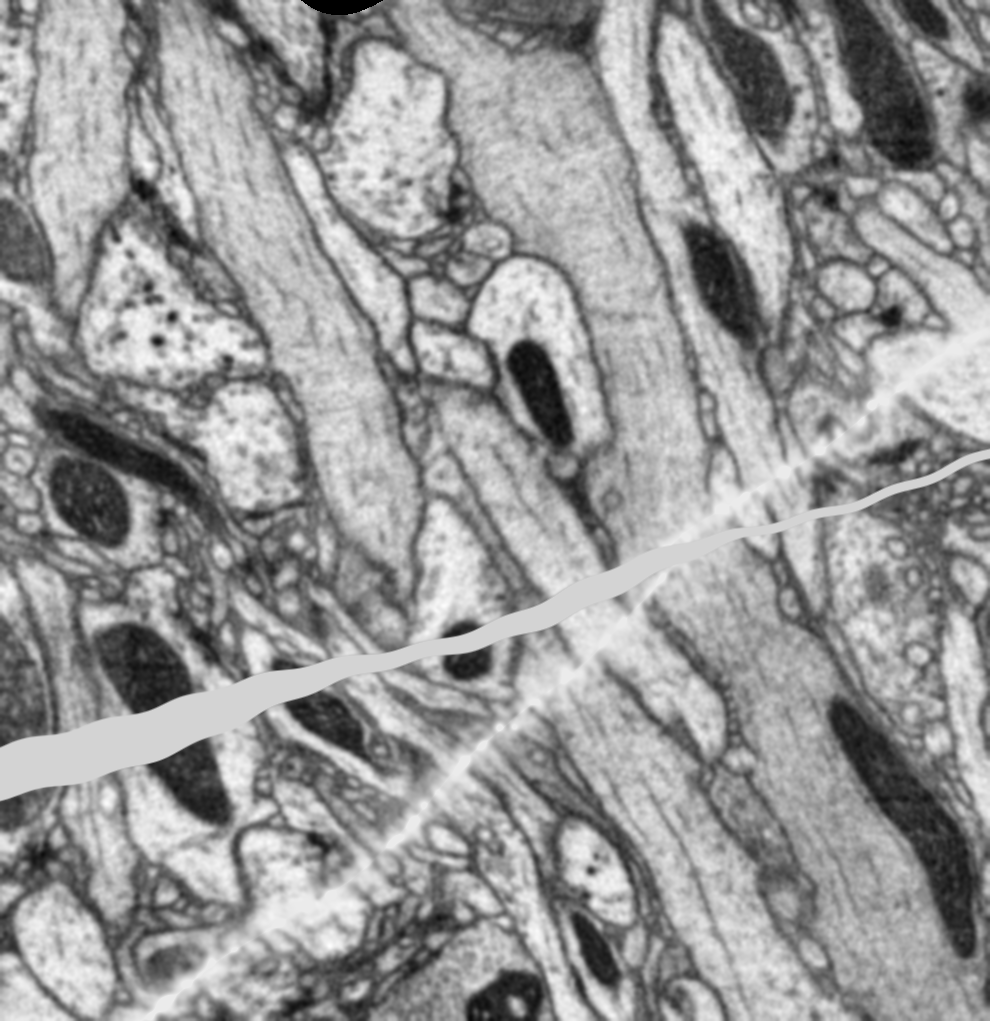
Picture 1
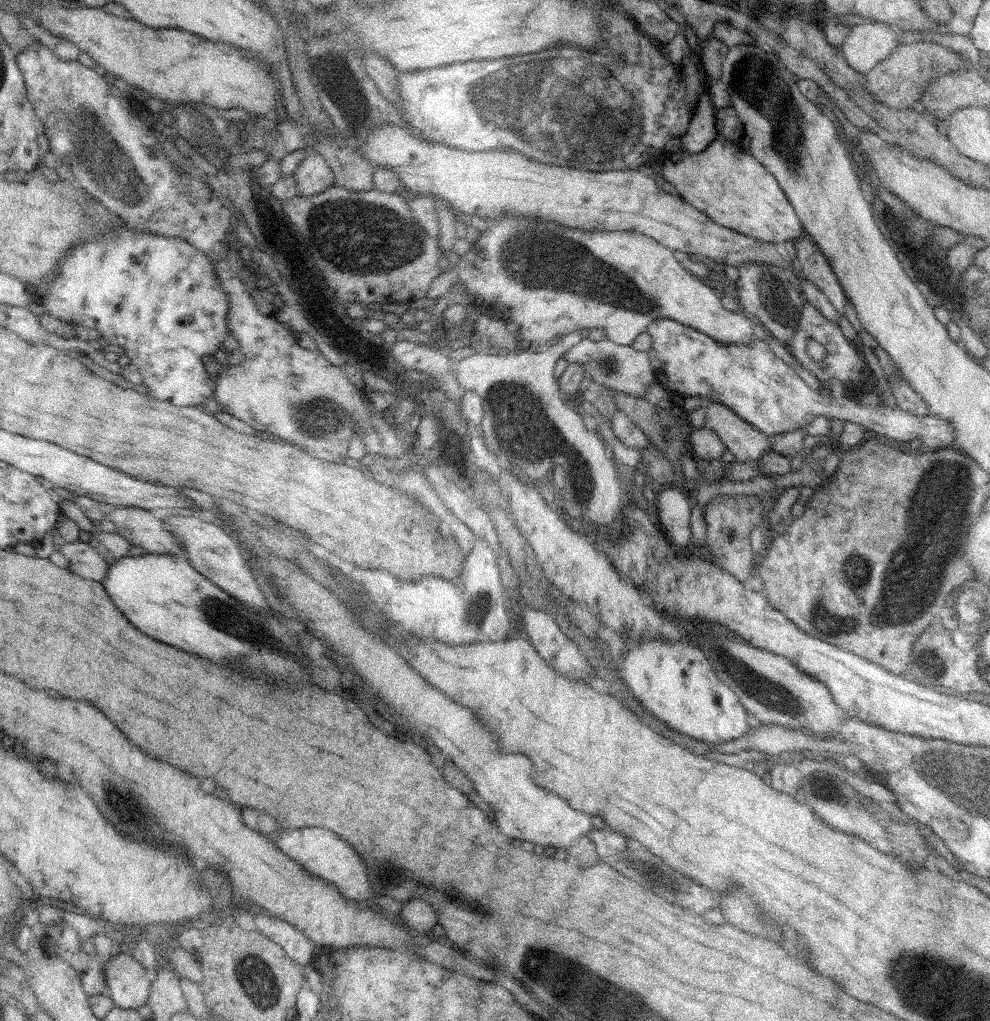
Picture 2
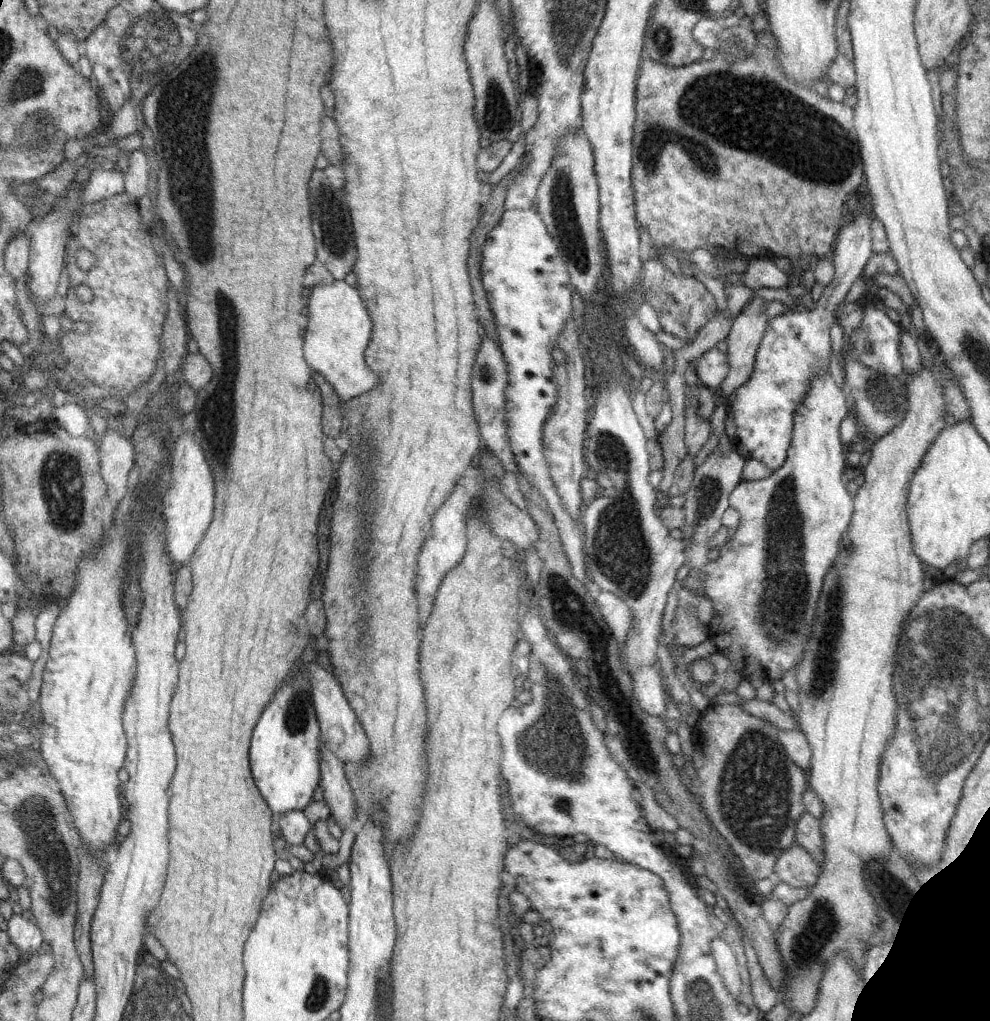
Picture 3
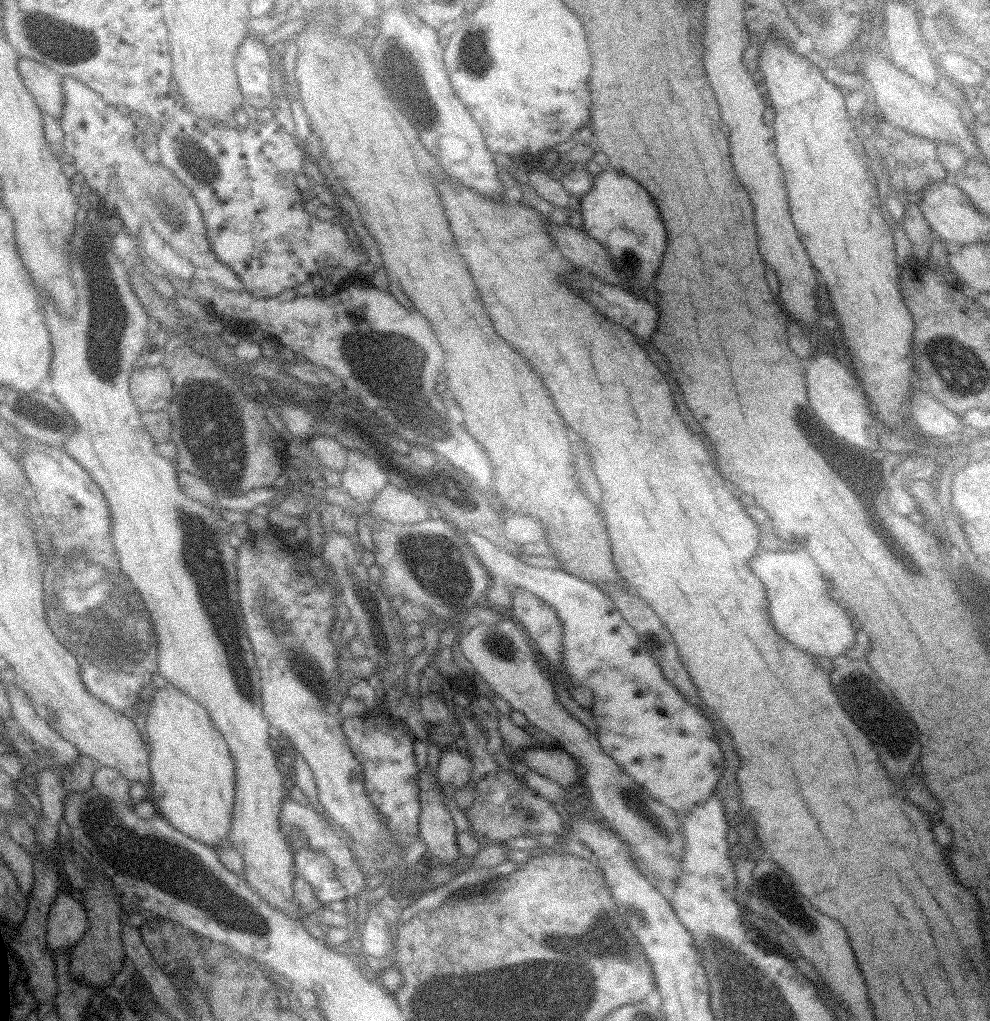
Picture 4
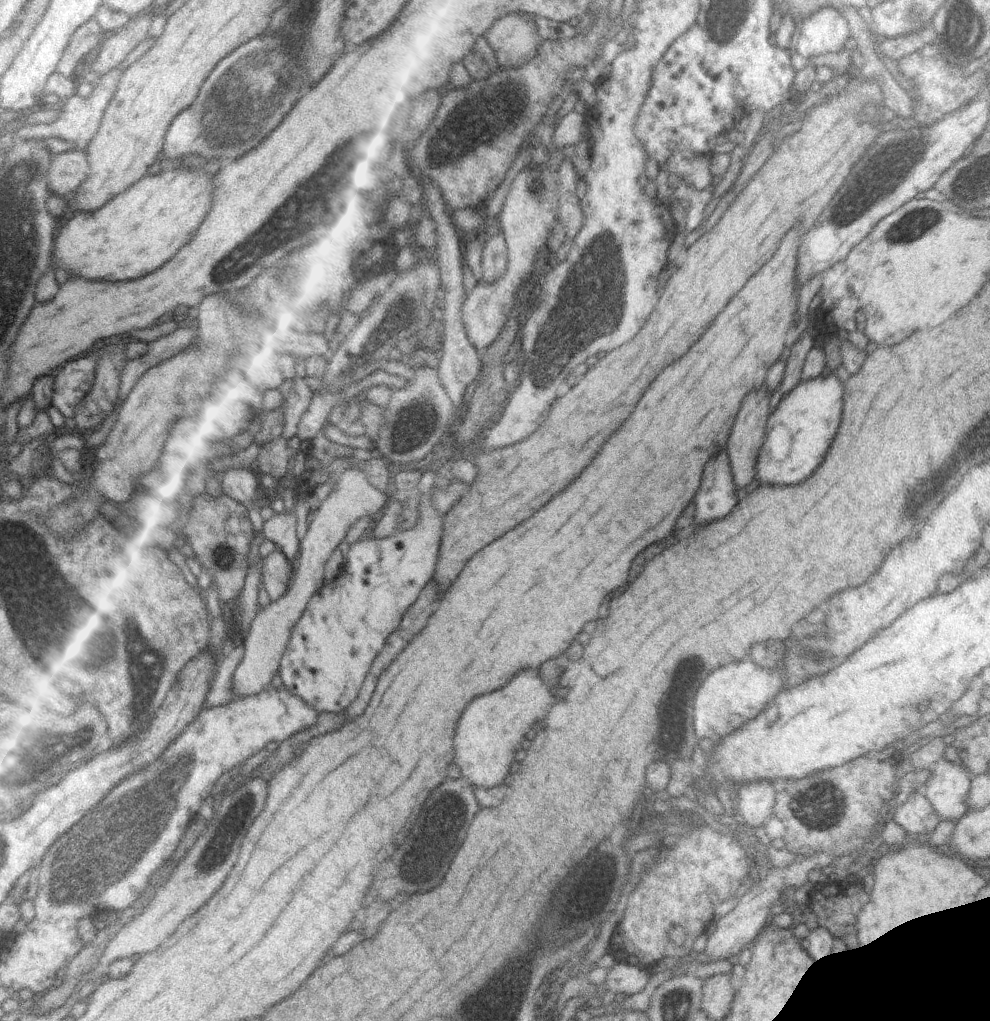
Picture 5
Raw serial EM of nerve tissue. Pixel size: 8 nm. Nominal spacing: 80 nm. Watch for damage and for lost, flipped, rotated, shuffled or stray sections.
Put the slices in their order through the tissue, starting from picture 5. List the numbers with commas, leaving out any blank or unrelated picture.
5, 4, 3, 2, 1

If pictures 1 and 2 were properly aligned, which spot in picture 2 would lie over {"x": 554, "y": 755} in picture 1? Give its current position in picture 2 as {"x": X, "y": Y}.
{"x": 576, "y": 659}

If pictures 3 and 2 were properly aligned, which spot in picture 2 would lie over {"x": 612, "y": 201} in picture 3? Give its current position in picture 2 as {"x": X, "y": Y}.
{"x": 778, "y": 640}

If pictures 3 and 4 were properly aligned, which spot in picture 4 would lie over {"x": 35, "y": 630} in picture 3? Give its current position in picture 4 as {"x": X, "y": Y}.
{"x": 902, "y": 231}

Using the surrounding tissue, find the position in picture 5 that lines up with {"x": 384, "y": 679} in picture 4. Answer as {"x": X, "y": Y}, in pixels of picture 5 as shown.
{"x": 290, "y": 396}

